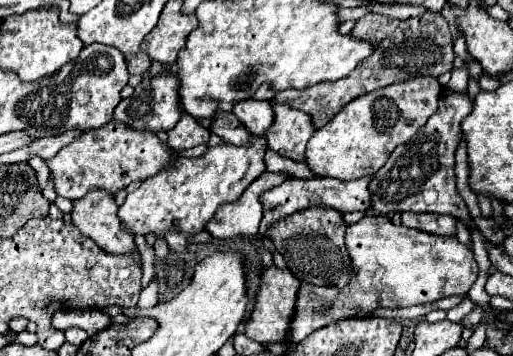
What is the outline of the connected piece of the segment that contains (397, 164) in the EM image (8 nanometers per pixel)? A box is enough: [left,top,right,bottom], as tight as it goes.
[370,88,472,230]

